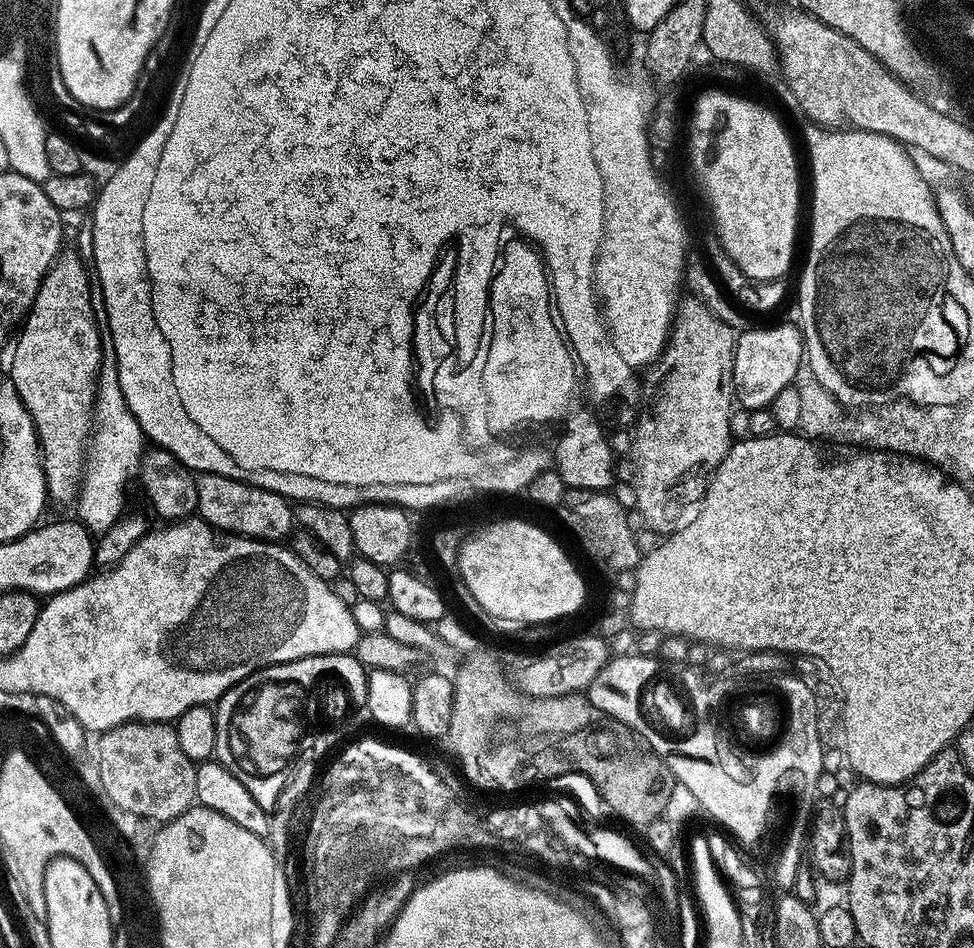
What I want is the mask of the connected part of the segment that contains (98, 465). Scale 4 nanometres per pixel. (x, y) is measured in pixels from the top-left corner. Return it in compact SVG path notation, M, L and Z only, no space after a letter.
M105 351L104 361L100 364L100 383L96 386L96 414L90 455L86 461L80 495L74 502L75 515L88 532L104 533L114 526L114 522L118 522L120 516L125 515L124 491L145 460L144 444L146 437L142 426L130 410L126 394L122 394L122 386L118 382L115 351Z

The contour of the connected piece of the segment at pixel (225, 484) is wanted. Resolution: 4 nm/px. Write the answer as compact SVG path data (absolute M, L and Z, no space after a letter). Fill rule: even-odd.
M205 472L197 479L199 519L219 532L230 532L234 536L248 536L251 540L284 542L294 531L293 505L276 492L256 488L252 482L233 476Z

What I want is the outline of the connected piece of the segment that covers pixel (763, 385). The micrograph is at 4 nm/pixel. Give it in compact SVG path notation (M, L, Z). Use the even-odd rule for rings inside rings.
M795 323L776 324L773 328L753 328L741 331L734 350L734 378L732 386L735 399L747 410L766 408L786 387L793 385L798 364L805 359L804 340Z

